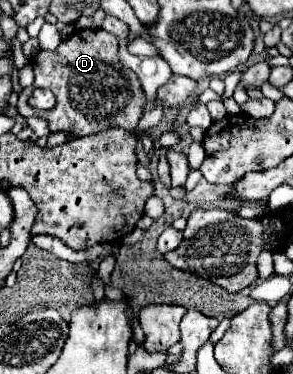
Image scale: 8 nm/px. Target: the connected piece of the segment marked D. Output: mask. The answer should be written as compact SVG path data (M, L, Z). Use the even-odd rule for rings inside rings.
M77 30L69 40L61 42L57 50L39 50L31 58L35 70L33 88L47 88L55 94L57 106L49 112L35 110L27 106L31 88L21 90L17 110L21 116L39 116L47 120L49 132L65 132L69 136L97 134L109 128L125 128L129 132L137 130L139 118L145 108L145 94L137 74L119 62L117 36L105 30Z

